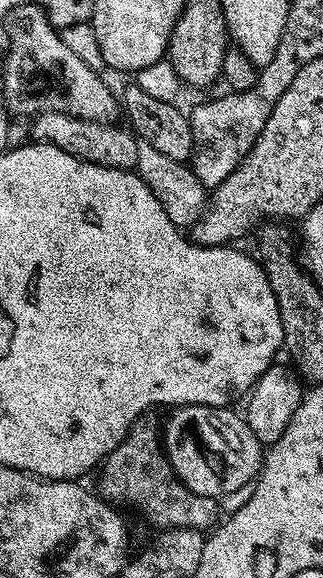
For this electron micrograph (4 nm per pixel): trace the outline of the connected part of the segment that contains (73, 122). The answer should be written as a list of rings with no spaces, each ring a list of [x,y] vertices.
[[[42,111],[30,120],[30,138],[36,143],[48,143],[65,149],[73,157],[81,161],[89,161],[93,165],[105,165],[109,169],[125,169],[135,171],[139,166],[139,144],[134,131],[126,126],[115,127],[114,122],[94,123],[88,119],[78,119],[56,111]]]

